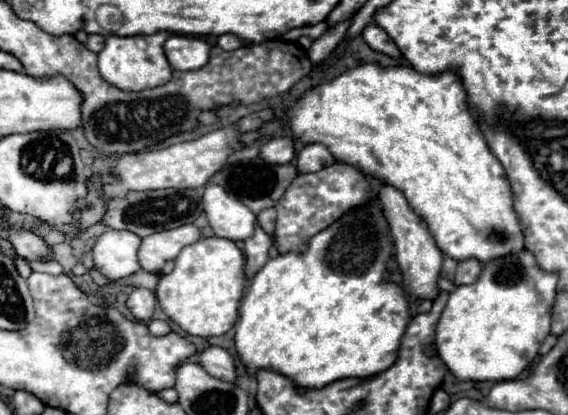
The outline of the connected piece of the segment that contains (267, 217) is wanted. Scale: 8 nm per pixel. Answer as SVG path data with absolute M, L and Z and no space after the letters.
M273 207L271 209L263 209L263 213L259 213L257 219L259 219L261 227L271 235L273 233L273 227L275 227L275 209Z

